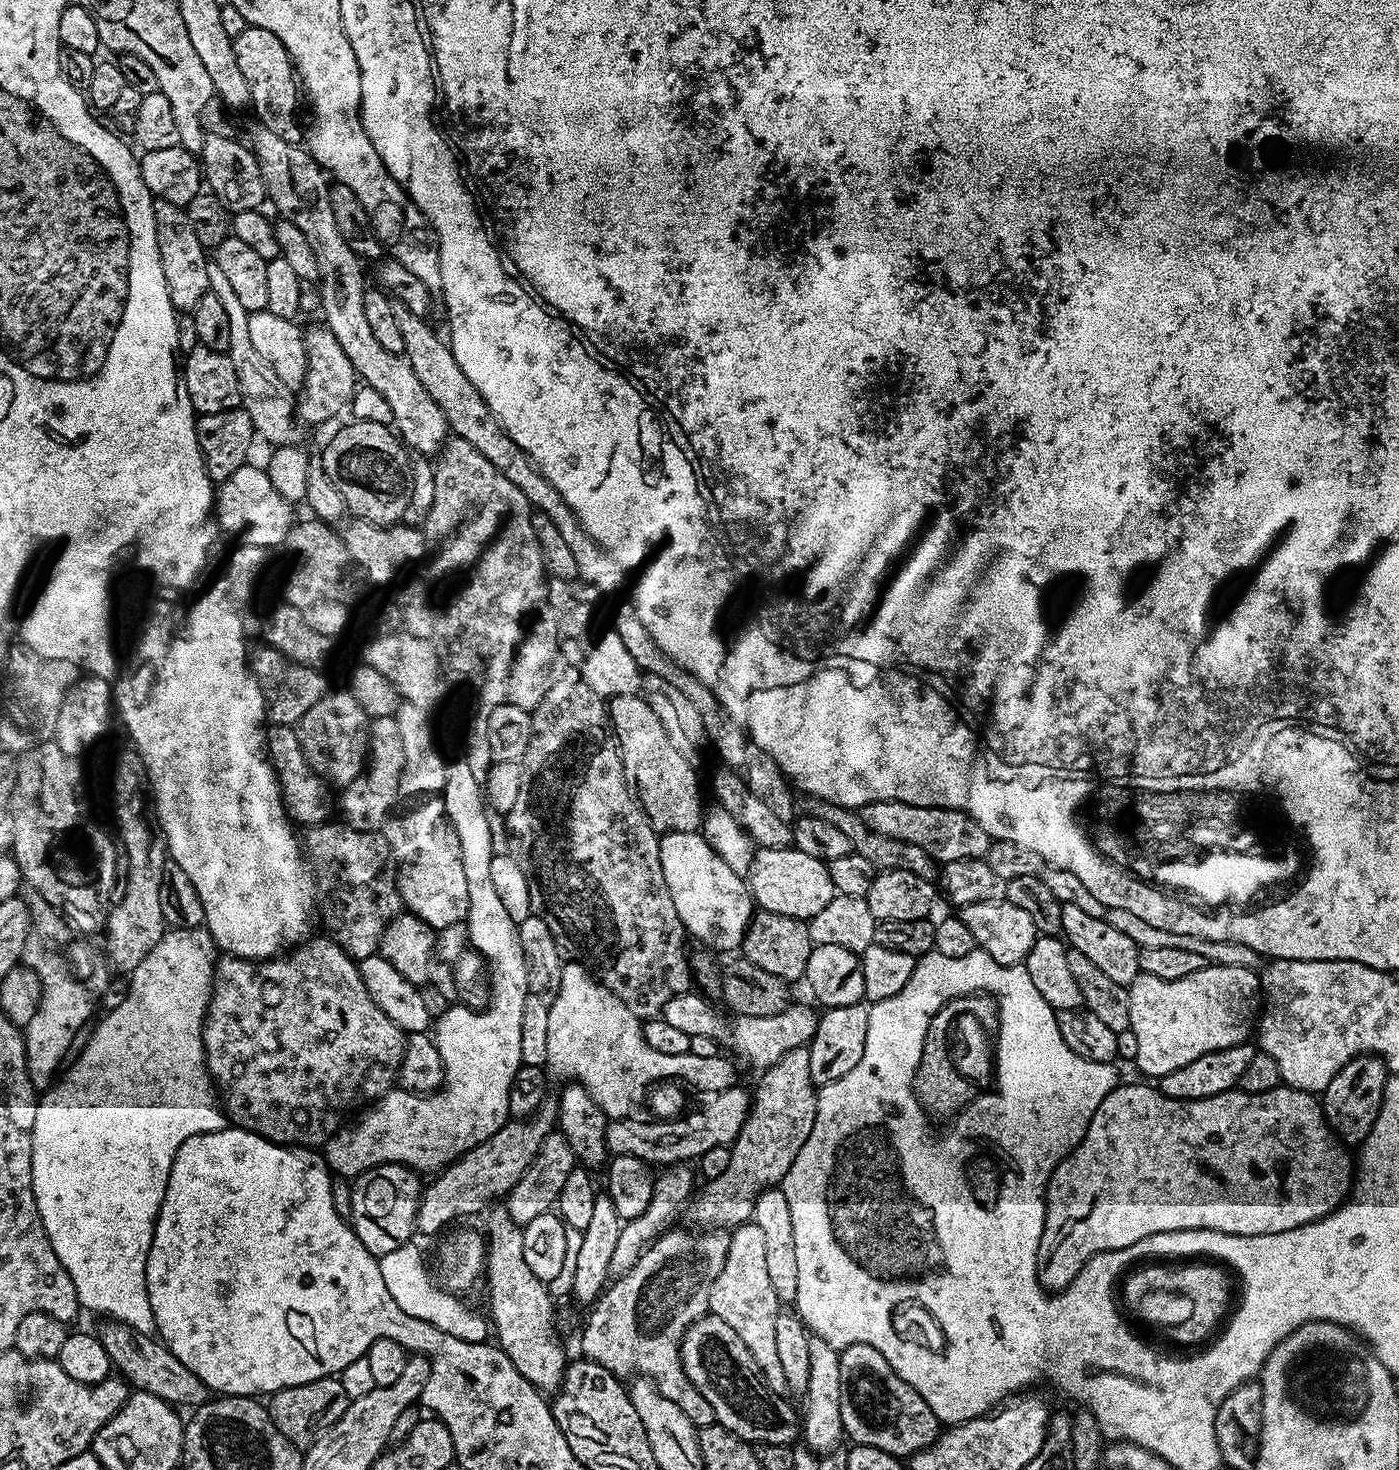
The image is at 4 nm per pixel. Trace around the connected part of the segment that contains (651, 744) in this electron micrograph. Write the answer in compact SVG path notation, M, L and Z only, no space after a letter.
M640 694L613 696L610 700L613 725L620 727L621 724L624 727L622 751L634 777L634 787L657 833L695 832L703 825L706 815L705 785L704 788L700 785L700 776L696 773L695 766L676 745L677 737L670 731L665 717L660 717L642 697Z

